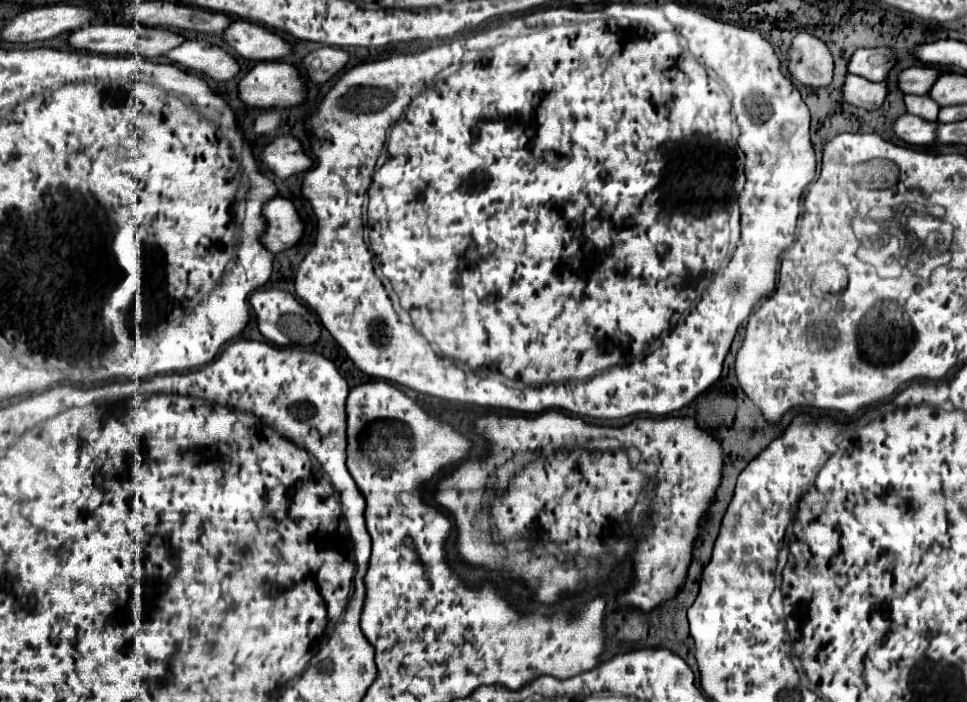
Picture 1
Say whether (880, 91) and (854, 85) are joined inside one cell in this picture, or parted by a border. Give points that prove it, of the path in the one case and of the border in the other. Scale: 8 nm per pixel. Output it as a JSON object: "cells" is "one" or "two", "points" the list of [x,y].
{"cells":"one","points":[[866,89]]}

